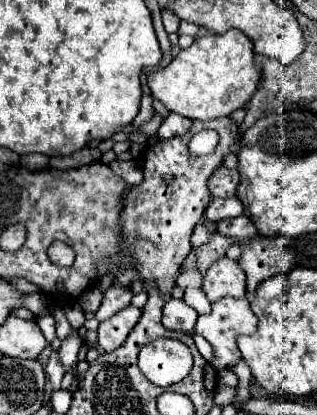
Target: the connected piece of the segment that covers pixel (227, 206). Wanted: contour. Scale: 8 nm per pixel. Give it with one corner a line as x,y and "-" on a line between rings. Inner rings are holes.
213,197
205,209
205,217
209,221
221,221
221,219
239,217
239,215
243,215
243,207
237,197
227,197
227,199

